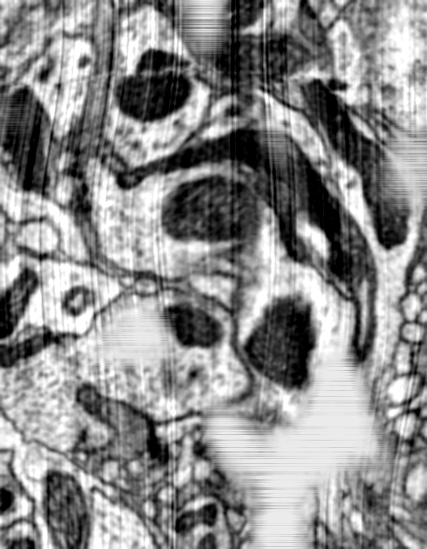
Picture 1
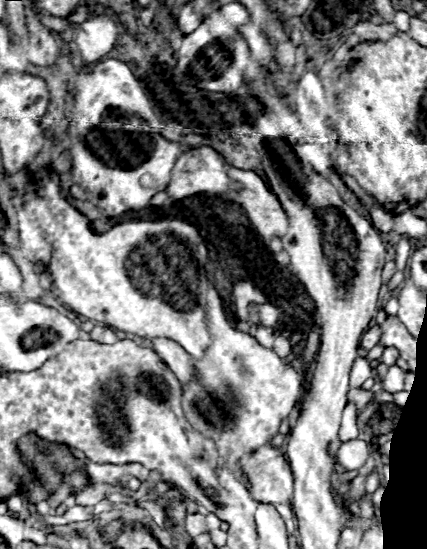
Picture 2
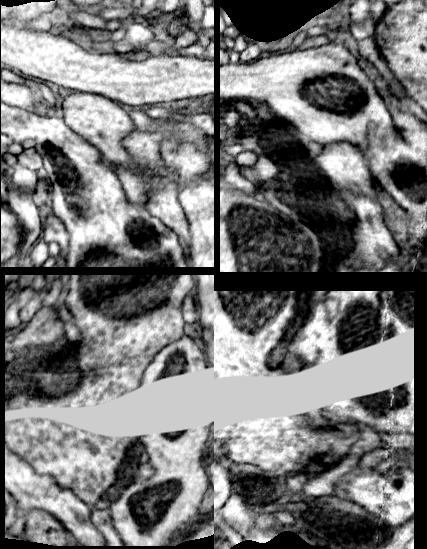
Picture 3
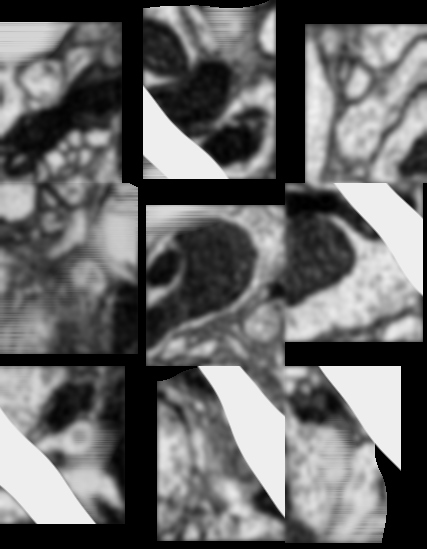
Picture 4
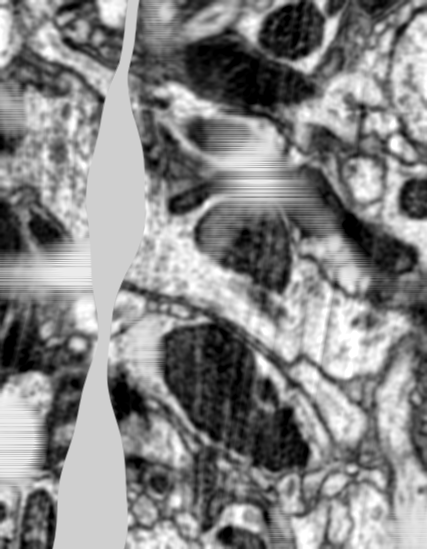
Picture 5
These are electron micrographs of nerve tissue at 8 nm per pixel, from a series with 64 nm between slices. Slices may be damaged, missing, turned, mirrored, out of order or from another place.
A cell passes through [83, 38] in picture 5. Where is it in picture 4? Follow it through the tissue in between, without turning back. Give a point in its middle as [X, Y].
[50, 223]

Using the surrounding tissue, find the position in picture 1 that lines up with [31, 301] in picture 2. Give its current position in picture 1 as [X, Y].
[73, 259]

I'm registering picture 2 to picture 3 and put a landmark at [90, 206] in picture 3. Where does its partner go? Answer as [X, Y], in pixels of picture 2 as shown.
[178, 457]

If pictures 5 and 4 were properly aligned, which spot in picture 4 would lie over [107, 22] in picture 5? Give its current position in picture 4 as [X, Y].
[23, 205]

